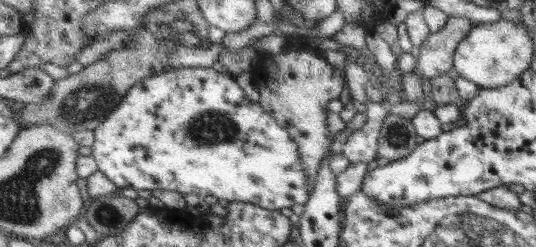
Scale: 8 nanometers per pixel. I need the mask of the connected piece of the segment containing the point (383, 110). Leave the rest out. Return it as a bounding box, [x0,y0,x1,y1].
[341,101,388,164]

